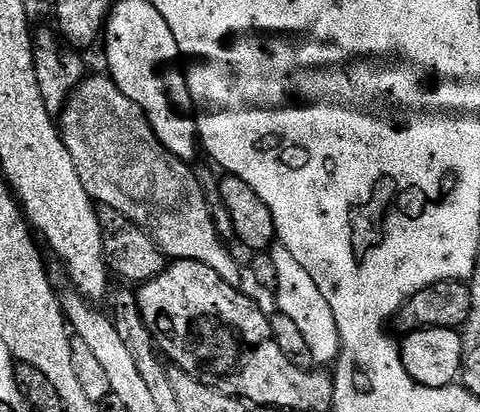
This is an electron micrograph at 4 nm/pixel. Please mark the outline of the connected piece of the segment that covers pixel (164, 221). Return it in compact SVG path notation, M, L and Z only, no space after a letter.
M108 73L92 74L82 79L59 114L61 139L75 160L75 168L89 190L89 197L102 207L117 210L124 218L130 218L135 225L146 230L166 259L207 264L207 268L219 272L227 284L240 287L241 270L217 231L215 215L195 182L190 167L184 166L185 162L180 157L162 146L146 122L143 111L119 90Z

